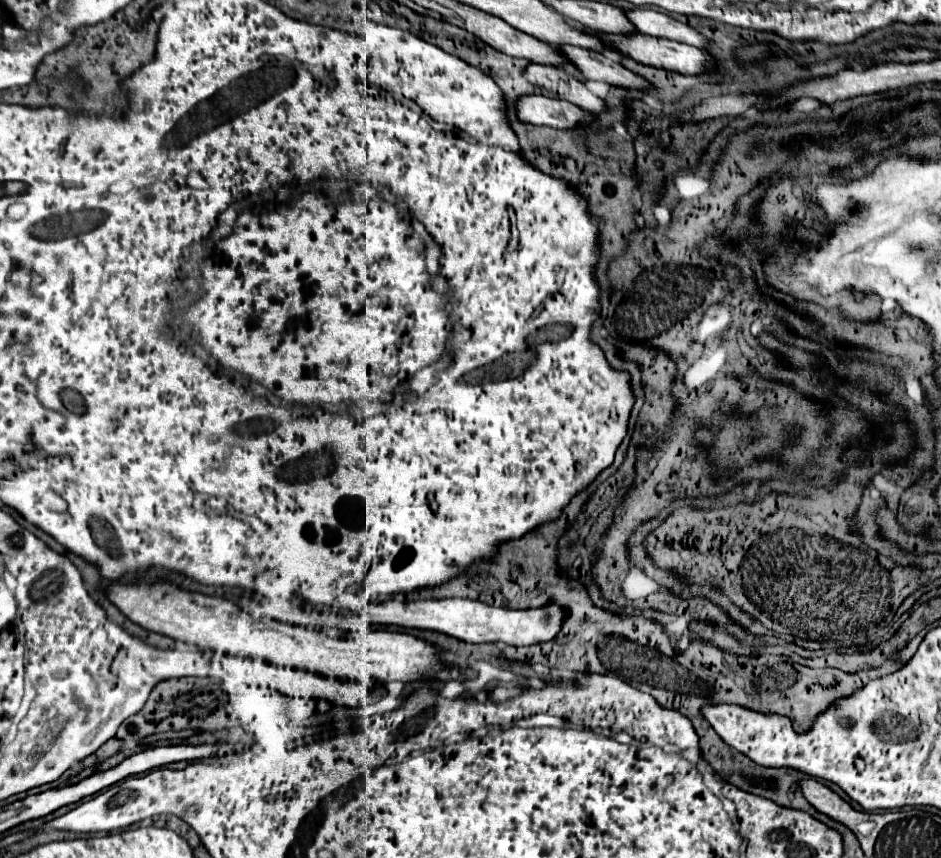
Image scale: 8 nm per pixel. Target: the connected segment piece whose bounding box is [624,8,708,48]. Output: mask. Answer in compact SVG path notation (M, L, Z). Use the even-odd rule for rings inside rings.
M632 8L632 10L624 10L624 14L634 24L634 28L638 32L642 32L642 34L650 34L650 36L658 36L658 38L668 38L668 40L684 42L684 44L698 46L698 48L708 44L702 34L698 34L690 26L670 18L664 12L646 10L646 8Z

